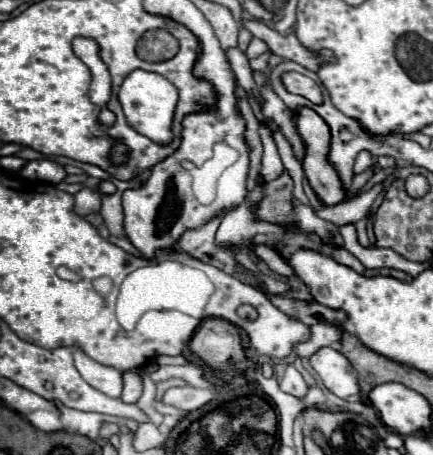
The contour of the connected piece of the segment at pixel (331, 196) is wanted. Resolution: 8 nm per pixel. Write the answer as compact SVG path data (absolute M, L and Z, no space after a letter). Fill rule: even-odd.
M299 108L295 112L295 126L305 142L303 172L309 180L313 192L325 206L335 206L345 200L345 190L335 174L335 168L327 162L329 150L329 130L323 118L311 108Z

